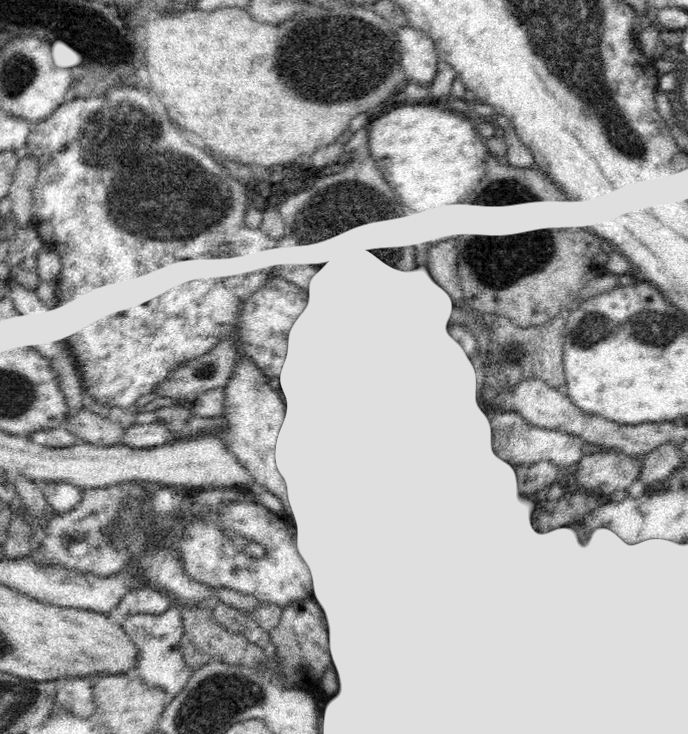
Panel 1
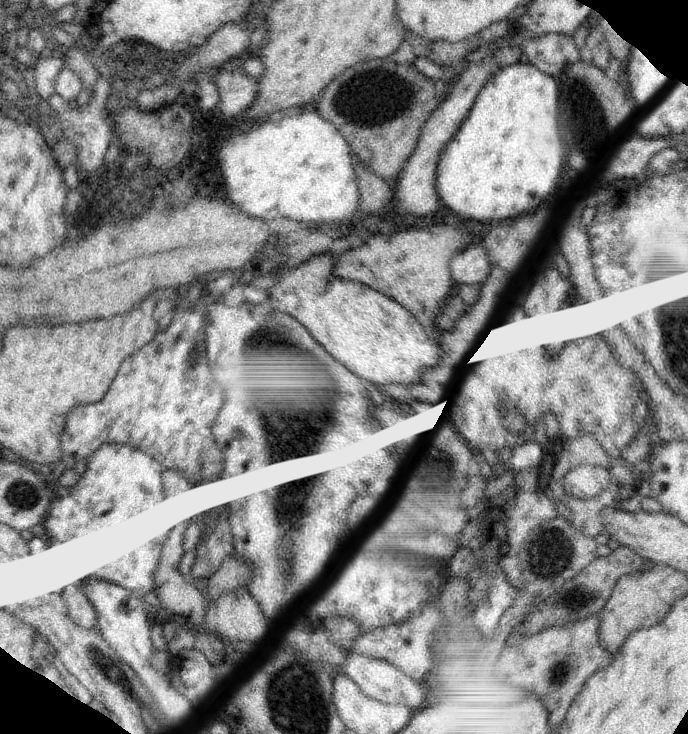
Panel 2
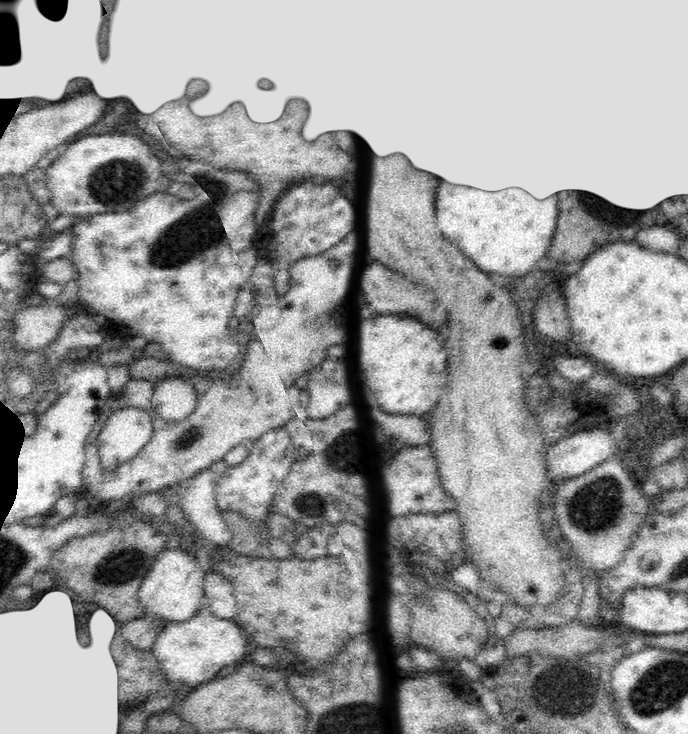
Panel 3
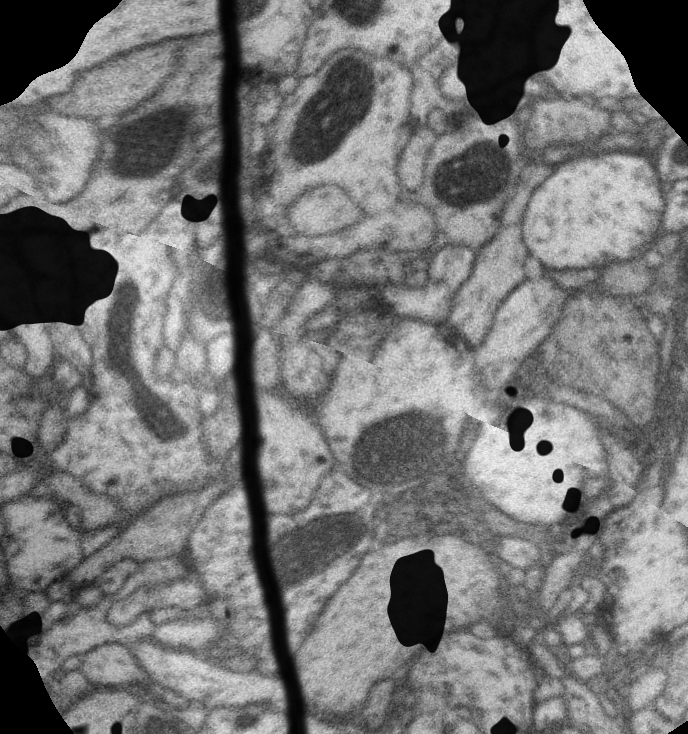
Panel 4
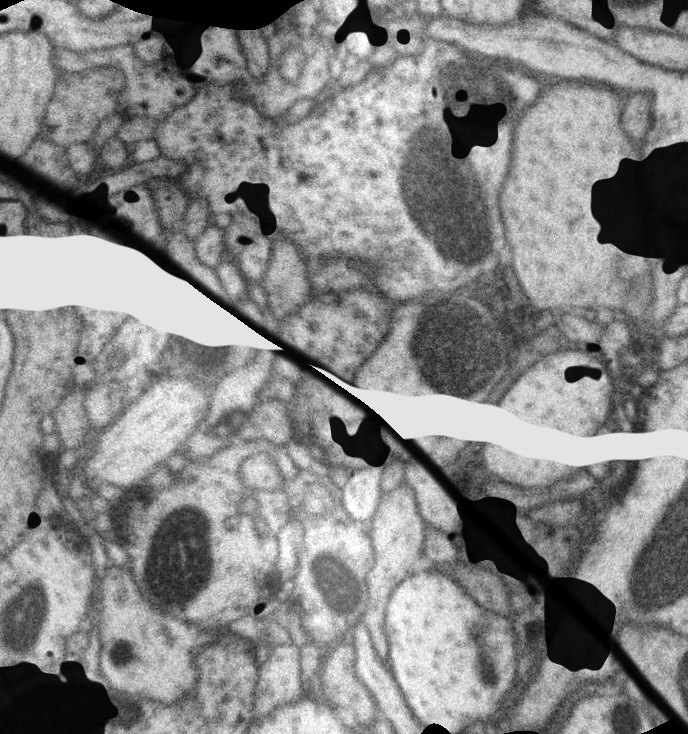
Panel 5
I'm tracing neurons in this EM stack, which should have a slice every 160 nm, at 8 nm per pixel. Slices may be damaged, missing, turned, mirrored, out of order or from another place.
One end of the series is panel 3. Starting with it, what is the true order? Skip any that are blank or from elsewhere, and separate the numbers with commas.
3, 2, 4, 5, 1

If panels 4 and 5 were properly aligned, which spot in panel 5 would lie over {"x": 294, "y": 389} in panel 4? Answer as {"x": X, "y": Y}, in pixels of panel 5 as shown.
{"x": 328, "y": 330}

